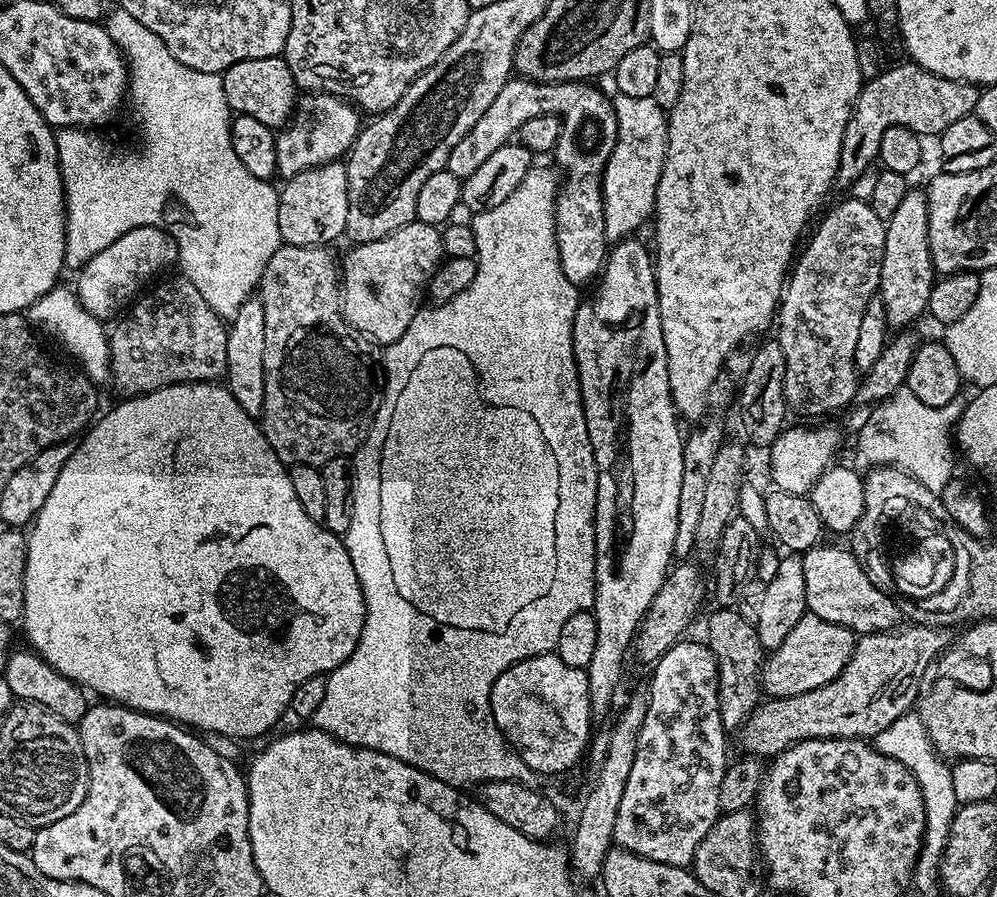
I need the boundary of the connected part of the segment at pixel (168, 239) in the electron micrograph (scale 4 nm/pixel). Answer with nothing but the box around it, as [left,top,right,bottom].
[74,226,177,322]

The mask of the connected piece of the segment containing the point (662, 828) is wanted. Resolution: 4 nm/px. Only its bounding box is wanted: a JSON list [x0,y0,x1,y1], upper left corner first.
[614,638,730,868]

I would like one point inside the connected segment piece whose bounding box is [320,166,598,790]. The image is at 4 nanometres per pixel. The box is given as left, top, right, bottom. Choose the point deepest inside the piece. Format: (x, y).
(505, 495)

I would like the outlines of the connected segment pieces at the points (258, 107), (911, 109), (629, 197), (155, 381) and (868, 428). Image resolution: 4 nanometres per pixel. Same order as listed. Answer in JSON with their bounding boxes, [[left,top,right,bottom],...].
[[222,55,298,130],[836,63,981,186],[604,95,668,242],[110,278,227,398],[855,386,962,494]]

